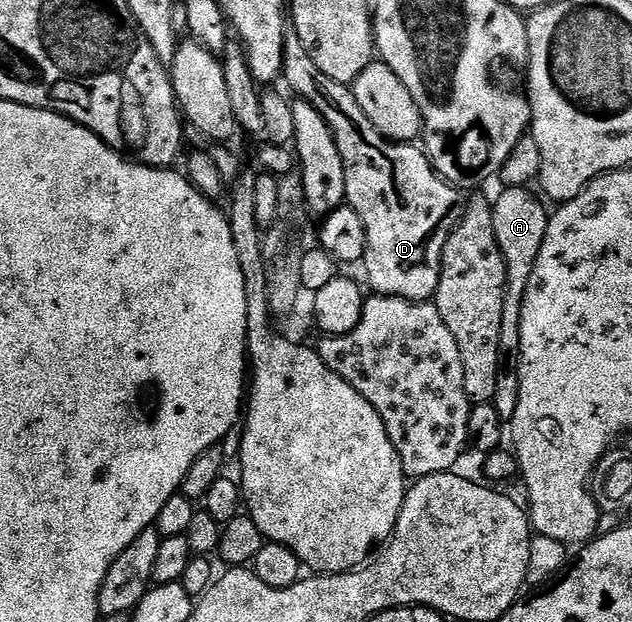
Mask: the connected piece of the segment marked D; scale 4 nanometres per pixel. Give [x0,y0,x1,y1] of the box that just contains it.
[281,32,460,302]

